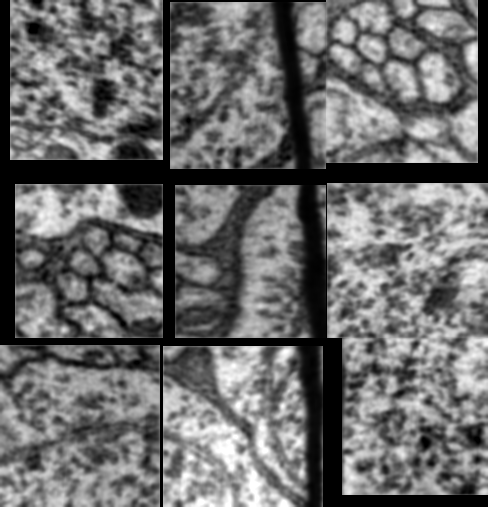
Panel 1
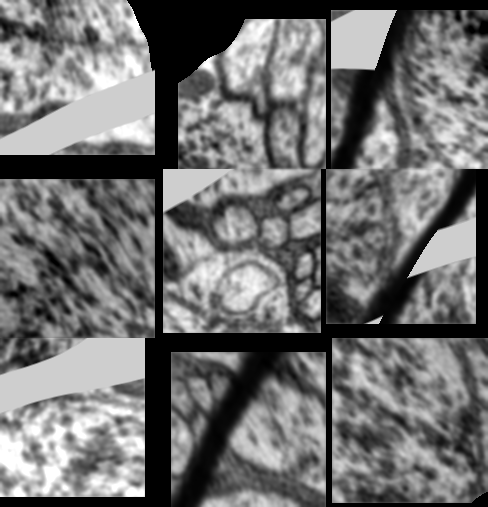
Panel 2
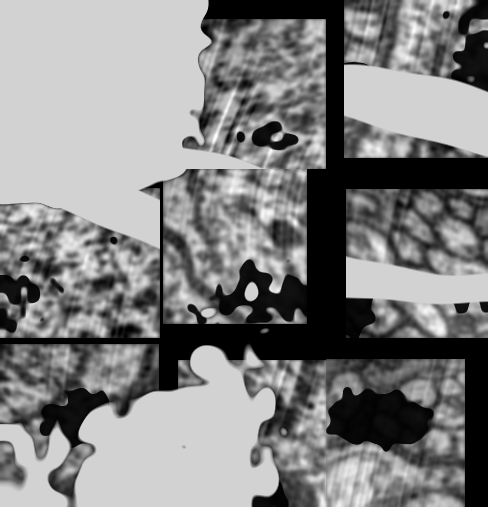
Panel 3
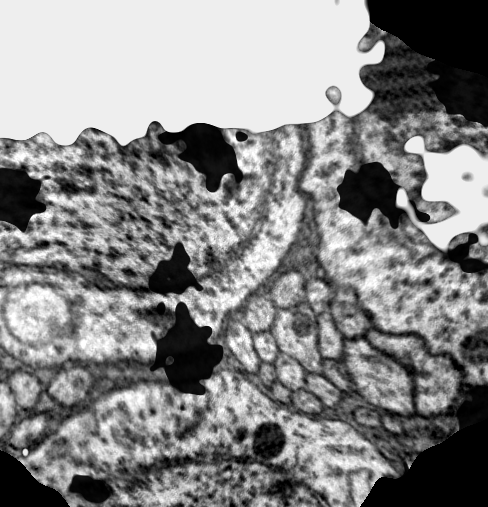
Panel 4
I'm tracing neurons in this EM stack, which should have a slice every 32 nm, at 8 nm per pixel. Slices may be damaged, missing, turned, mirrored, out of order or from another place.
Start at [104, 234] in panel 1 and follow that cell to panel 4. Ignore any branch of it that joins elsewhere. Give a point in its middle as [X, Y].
[305, 399]

